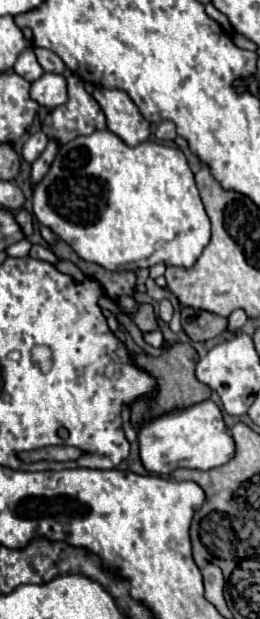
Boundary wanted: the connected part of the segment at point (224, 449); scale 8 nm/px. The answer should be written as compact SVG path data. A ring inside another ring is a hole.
M205 400L143 426L139 430L139 452L143 466L153 474L171 474L177 468L211 470L227 464L235 456L235 440L223 422L219 406L213 400Z

